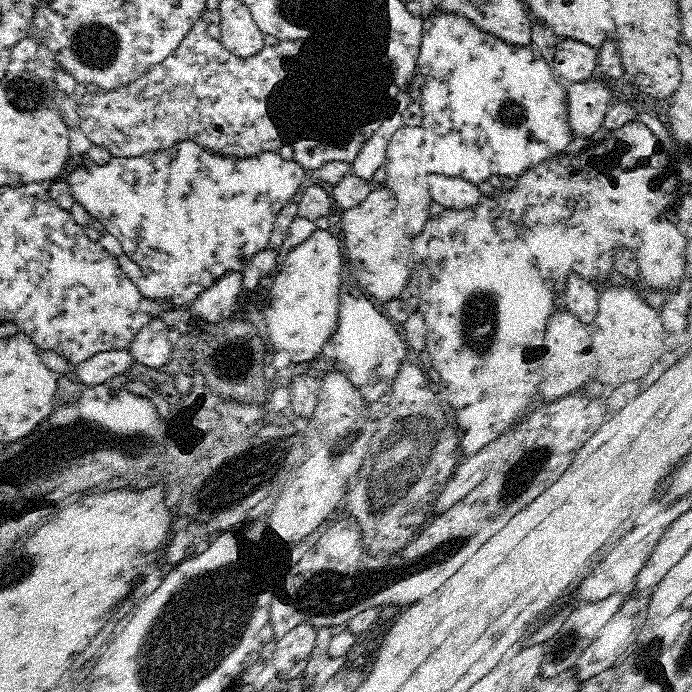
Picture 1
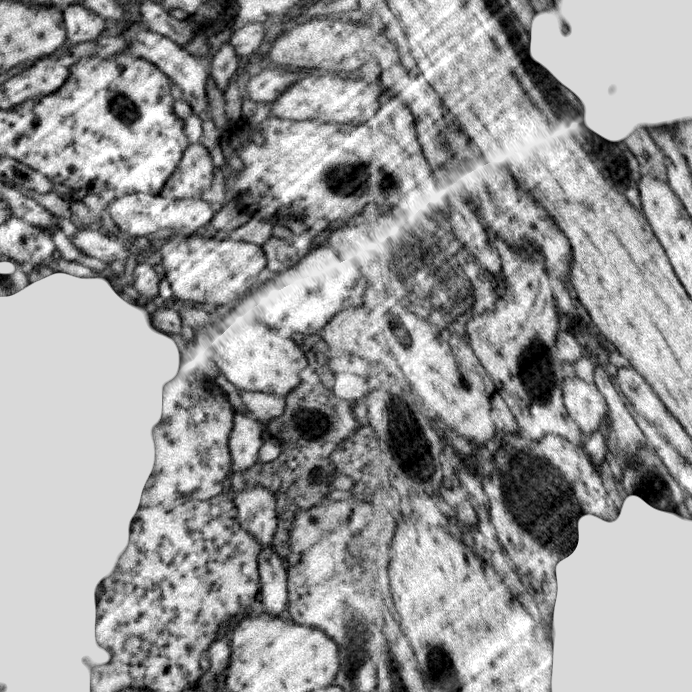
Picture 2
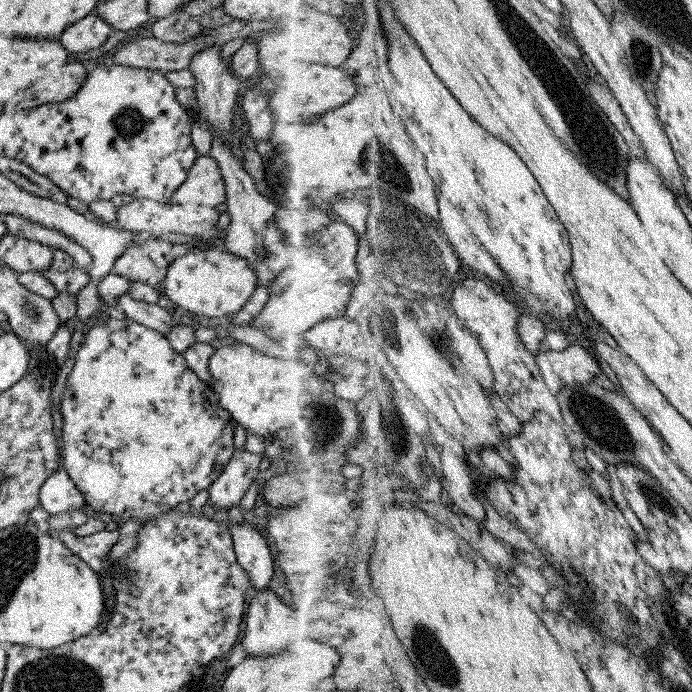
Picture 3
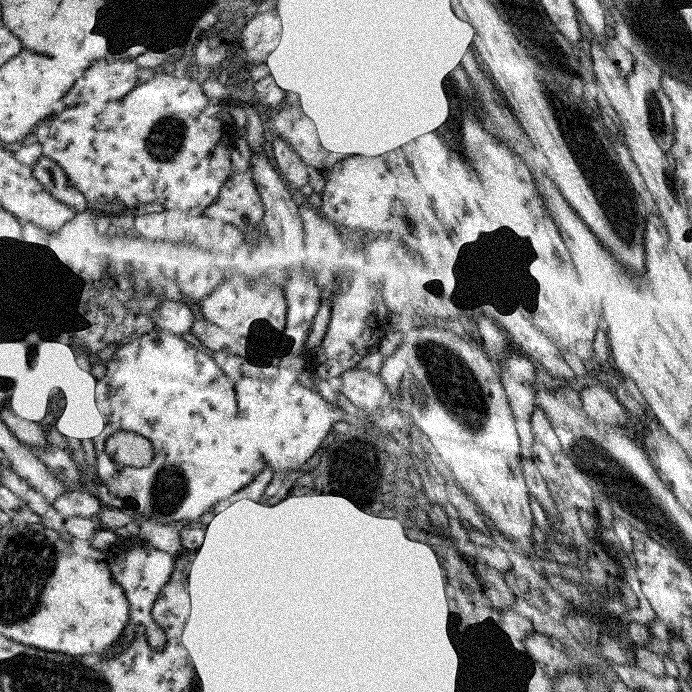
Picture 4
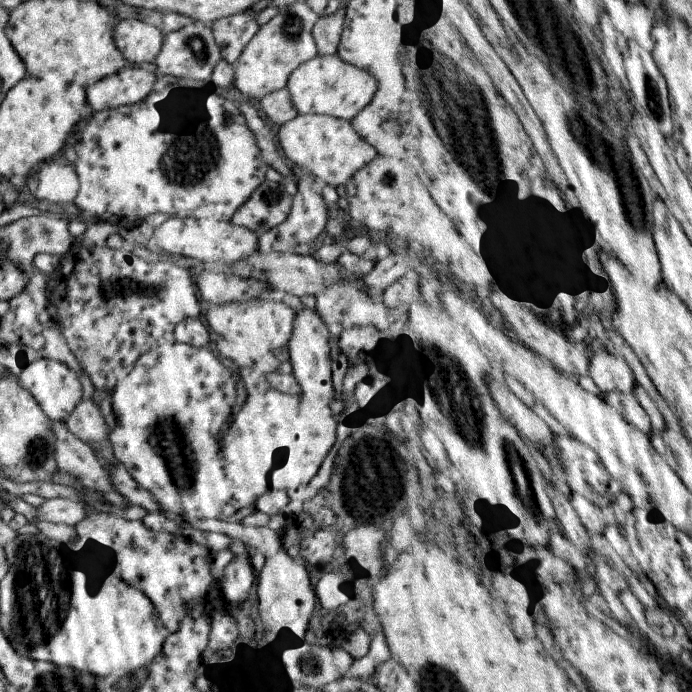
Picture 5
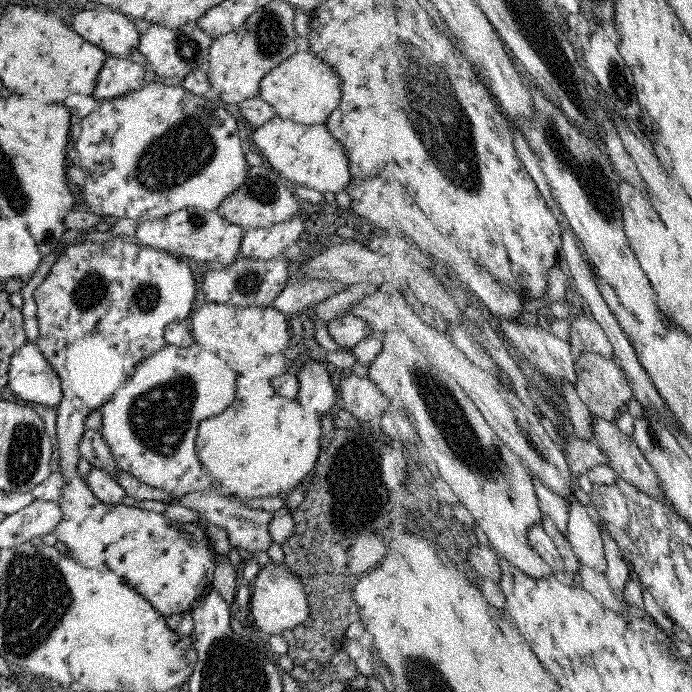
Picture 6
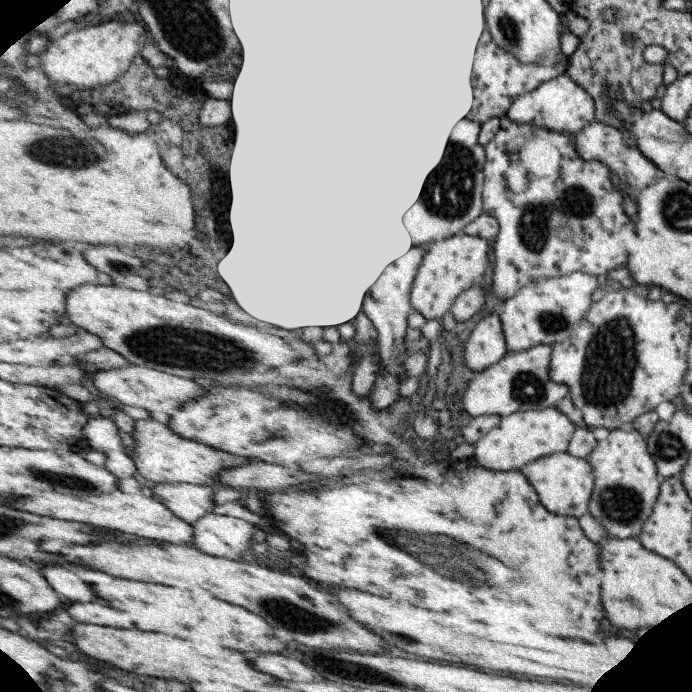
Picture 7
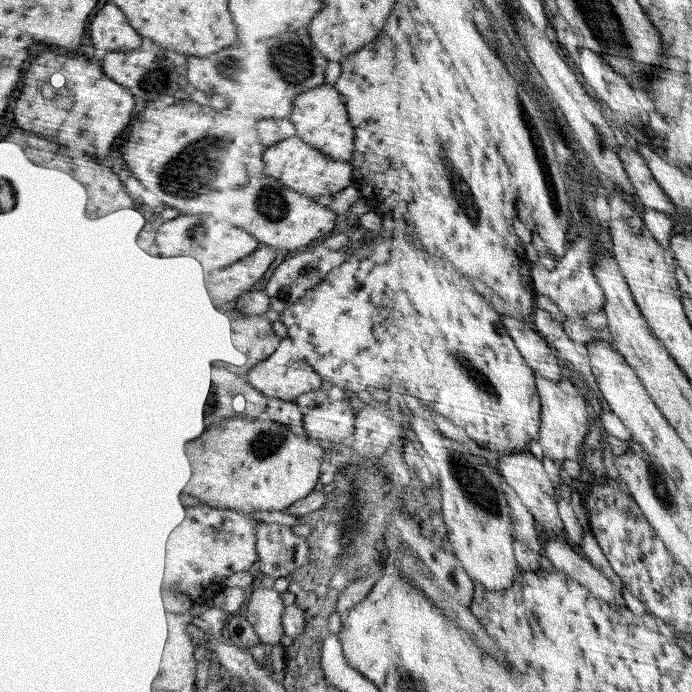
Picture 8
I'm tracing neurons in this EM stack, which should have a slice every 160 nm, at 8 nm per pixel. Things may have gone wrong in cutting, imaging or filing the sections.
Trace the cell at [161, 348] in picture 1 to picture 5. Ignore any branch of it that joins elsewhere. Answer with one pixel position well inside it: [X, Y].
[285, 601]

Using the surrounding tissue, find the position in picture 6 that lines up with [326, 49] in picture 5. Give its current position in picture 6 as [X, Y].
[303, 40]

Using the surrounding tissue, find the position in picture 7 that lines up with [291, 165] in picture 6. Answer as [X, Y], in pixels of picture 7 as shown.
[528, 433]

